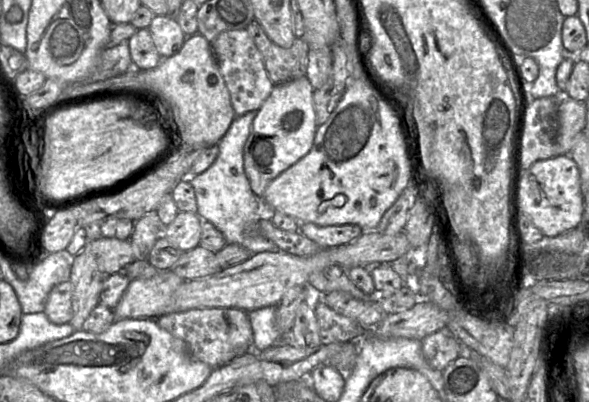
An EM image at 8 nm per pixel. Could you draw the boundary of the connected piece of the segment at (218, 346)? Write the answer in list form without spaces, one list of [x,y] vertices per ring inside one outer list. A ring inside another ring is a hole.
[[[196,308],[165,314],[157,322],[183,340],[195,359],[217,368],[253,349],[253,331],[248,313],[238,308]]]

